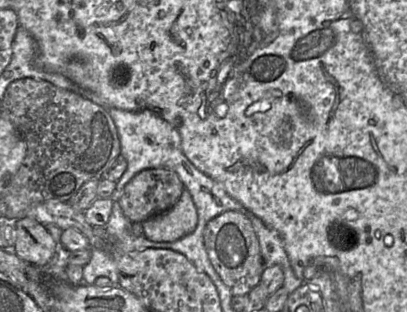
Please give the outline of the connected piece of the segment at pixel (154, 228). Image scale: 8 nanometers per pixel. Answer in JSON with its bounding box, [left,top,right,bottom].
[142,189,198,242]

